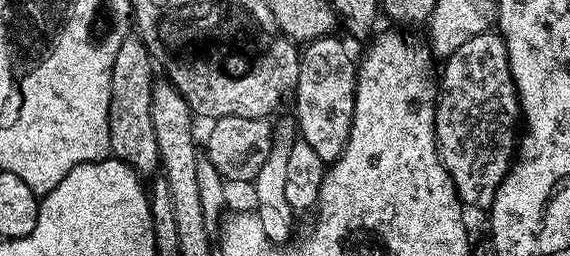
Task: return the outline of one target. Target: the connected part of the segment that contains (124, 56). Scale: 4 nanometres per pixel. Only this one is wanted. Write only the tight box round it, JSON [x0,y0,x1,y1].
[110,38,160,178]

